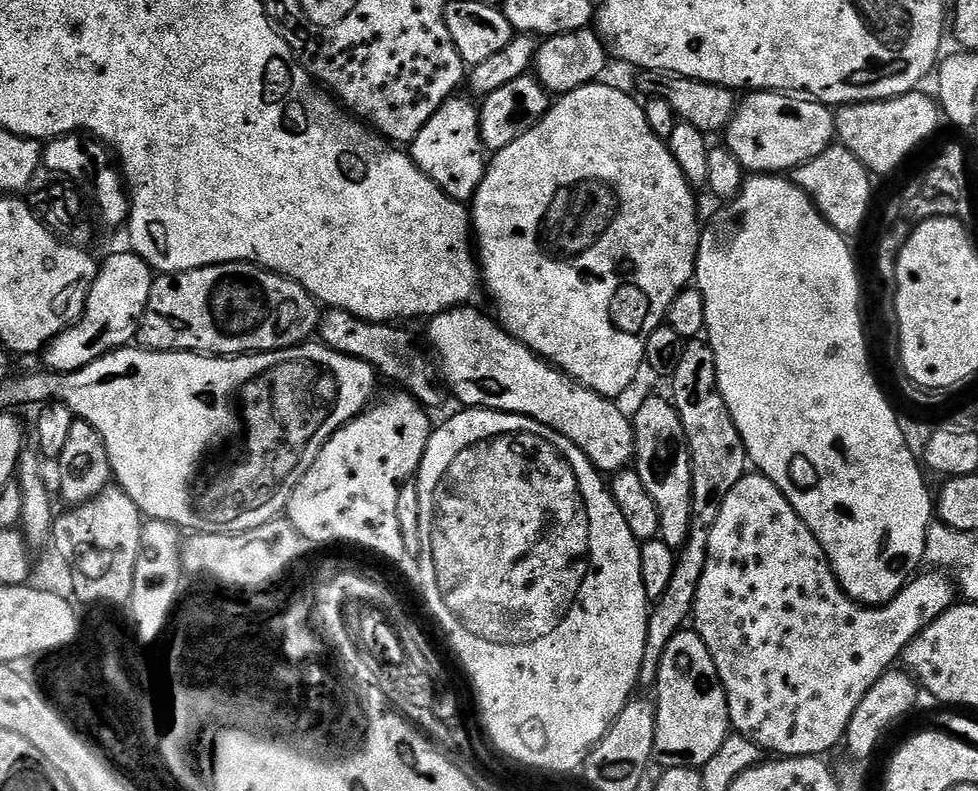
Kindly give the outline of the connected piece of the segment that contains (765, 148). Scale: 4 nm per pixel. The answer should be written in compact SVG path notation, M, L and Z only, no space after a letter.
M756 90L739 101L736 115L728 123L726 129L726 147L732 151L734 158L748 174L788 174L799 164L821 156L826 149L832 147L836 136L836 122L831 107L819 104L814 99L805 98L800 94L786 92L769 92Z

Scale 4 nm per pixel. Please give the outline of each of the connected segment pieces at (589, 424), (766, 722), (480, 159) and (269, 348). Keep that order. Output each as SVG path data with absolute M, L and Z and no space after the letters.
M457 306L440 312L427 321L428 336L436 347L438 368L451 395L461 400L461 405L470 408L489 408L495 412L509 412L519 416L529 416L542 426L562 434L597 470L604 474L623 472L633 463L631 419L619 408L617 401L605 398L594 390L584 388L577 380L564 375L559 368L552 367L547 360L540 359L522 342L518 342L491 315L483 316L476 306Z
M745 474L738 482L738 486L734 486L734 490L726 494L726 502L722 502L722 514L718 514L714 526L708 532L706 570L702 570L702 578L696 591L696 601L690 617L694 631L702 638L702 642L706 642L706 650L710 650L710 658L714 658L714 666L718 670L718 678L726 694L731 731L737 736L750 738L750 742L754 742L765 753L776 752L772 754L780 758L823 757L828 754L824 752L830 751L839 740L841 743L845 739L850 718L854 718L854 710L858 710L870 686L874 686L874 682L878 682L878 678L882 678L885 672L895 665L892 664L895 660L897 663L903 657L904 647L918 634L922 634L922 630L926 630L926 626L933 624L945 610L951 608L957 599L958 589L951 575L940 570L924 571L913 575L892 601L878 608L869 608L856 600L851 600L841 590L836 575L832 573L831 566L824 559L822 546L816 541L814 534L806 526L806 522L802 522L794 506L790 506L788 499L778 490L778 486L774 486L774 482L770 482L765 476Z
M449 98L418 130L410 145L412 161L437 184L451 200L471 201L484 177L486 153L480 140L480 118L471 99Z
M247 262L235 264L215 264L205 268L195 268L185 272L169 272L160 274L153 279L148 305L144 317L140 320L140 329L136 332L135 343L151 352L199 352L201 356L247 356L257 352L277 352L280 348L294 348L309 339L308 336L317 331L320 323L321 309L315 296L311 296L298 282L289 280L287 276L280 276L277 272L270 272L267 268Z

